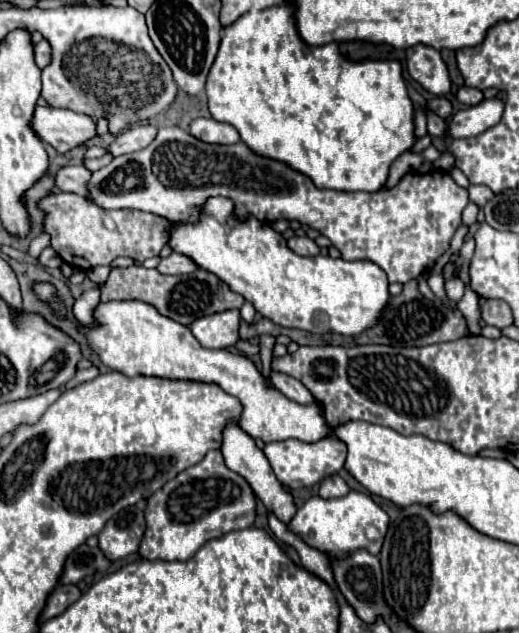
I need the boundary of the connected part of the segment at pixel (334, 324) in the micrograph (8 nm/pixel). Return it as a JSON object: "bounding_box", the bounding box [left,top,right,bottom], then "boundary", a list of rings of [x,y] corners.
{"bounding_box":[167,197,389,335],"boundary":[[[209,197],[201,211],[199,221],[195,223],[171,223],[167,229],[167,245],[197,263],[197,267],[213,273],[231,291],[243,295],[247,301],[255,305],[255,309],[271,319],[281,327],[303,329],[309,333],[339,333],[339,335],[357,335],[367,325],[375,325],[375,317],[383,311],[383,305],[389,299],[387,291],[387,275],[371,261],[345,261],[345,259],[331,259],[325,255],[317,255],[313,259],[305,259],[293,253],[287,247],[287,241],[281,233],[277,233],[271,225],[255,219],[253,215],[235,217],[235,203],[227,197]]]}

